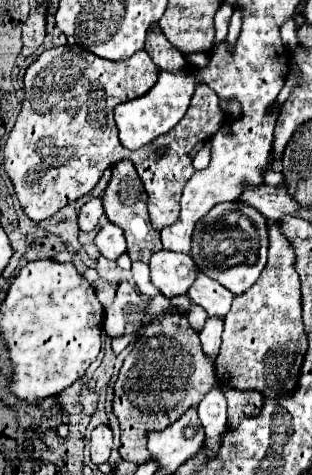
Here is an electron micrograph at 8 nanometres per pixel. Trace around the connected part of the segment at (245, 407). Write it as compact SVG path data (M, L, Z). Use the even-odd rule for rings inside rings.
M224 387L222 389L226 401L228 401L228 425L238 427L238 423L244 417L254 417L260 413L262 401L264 397L260 395L260 391L240 391L240 389L232 389L232 387Z

